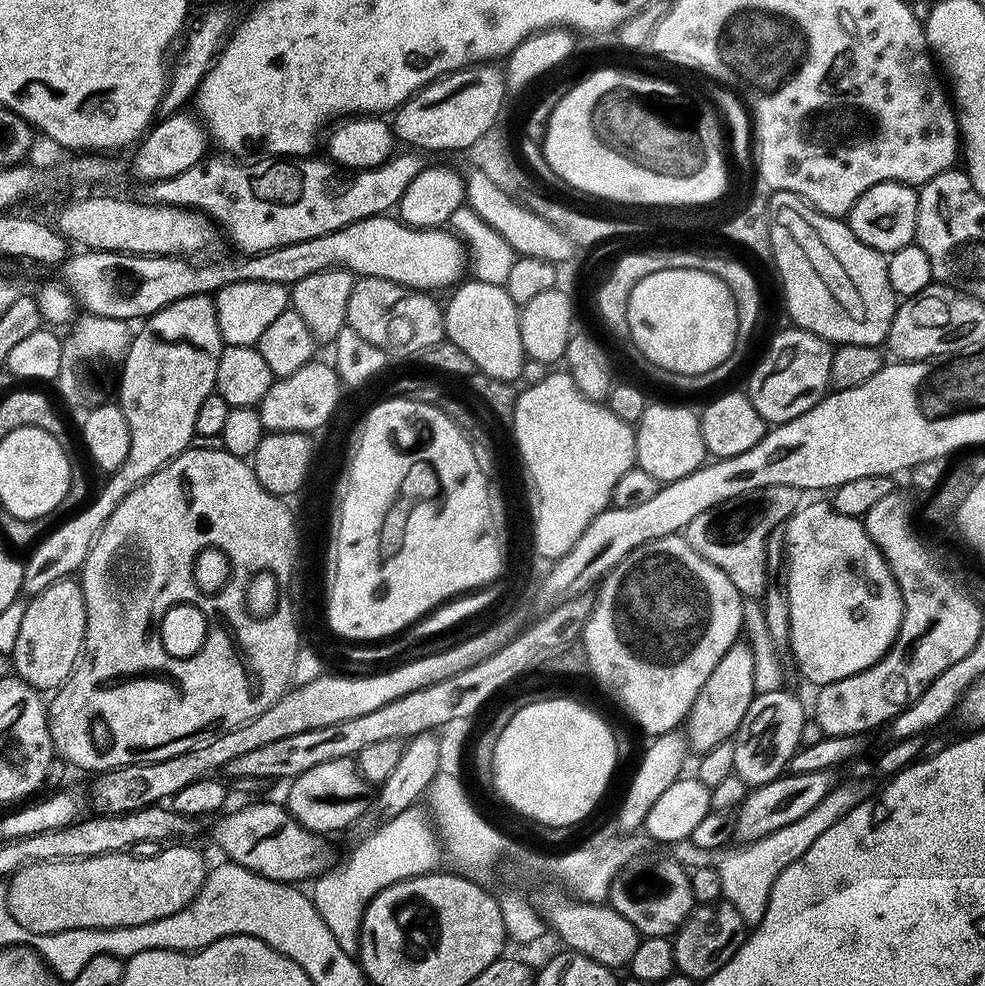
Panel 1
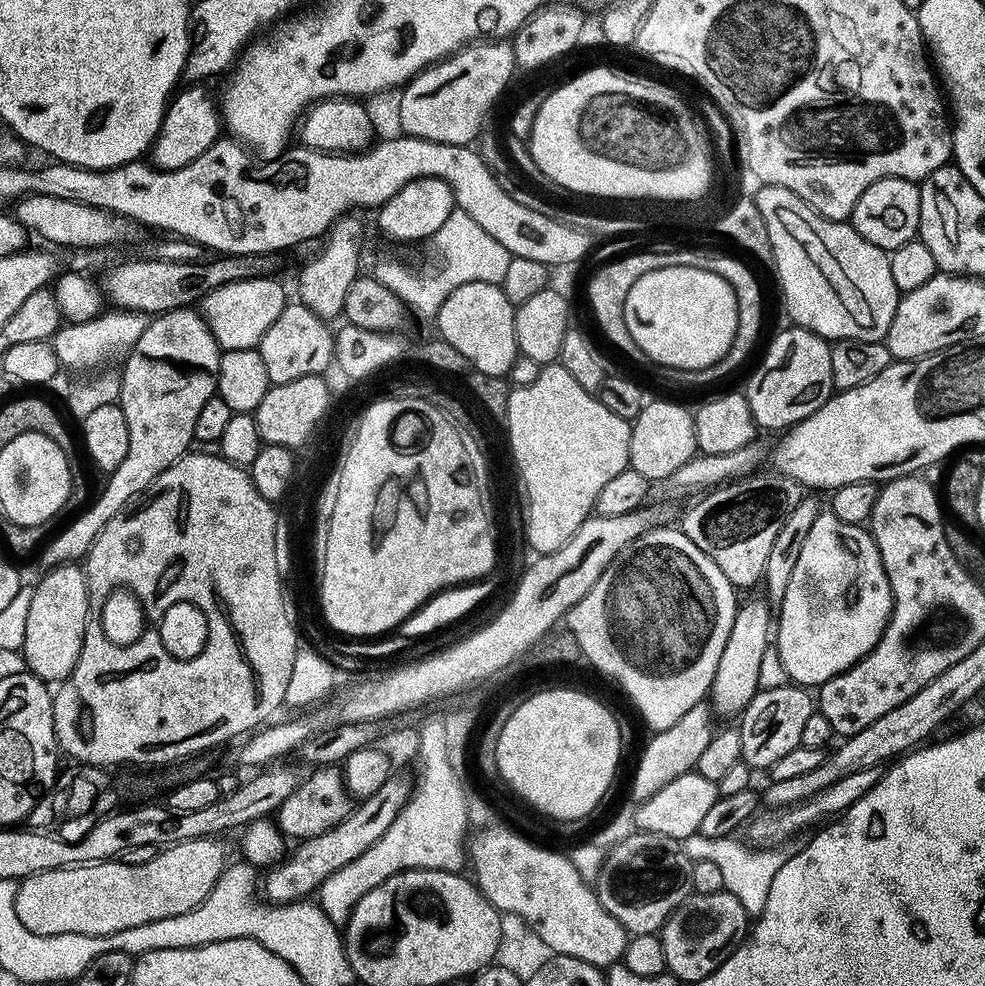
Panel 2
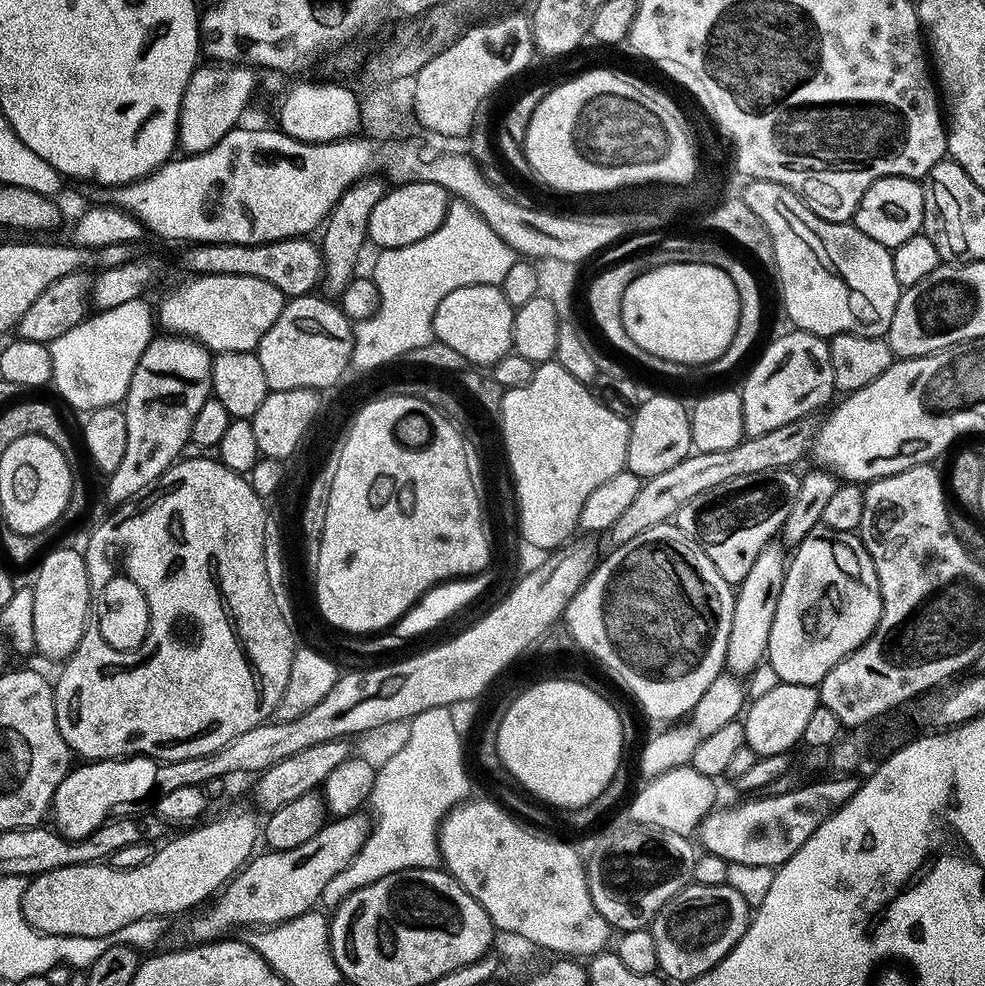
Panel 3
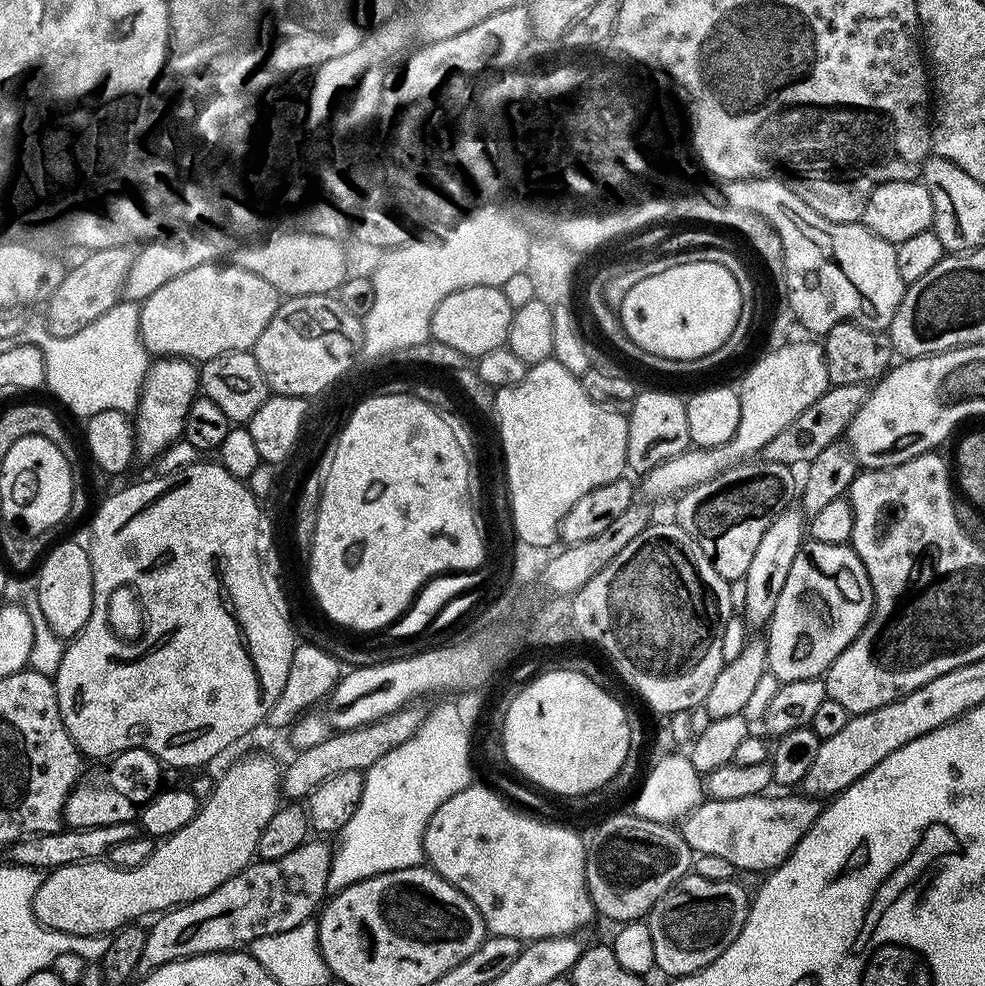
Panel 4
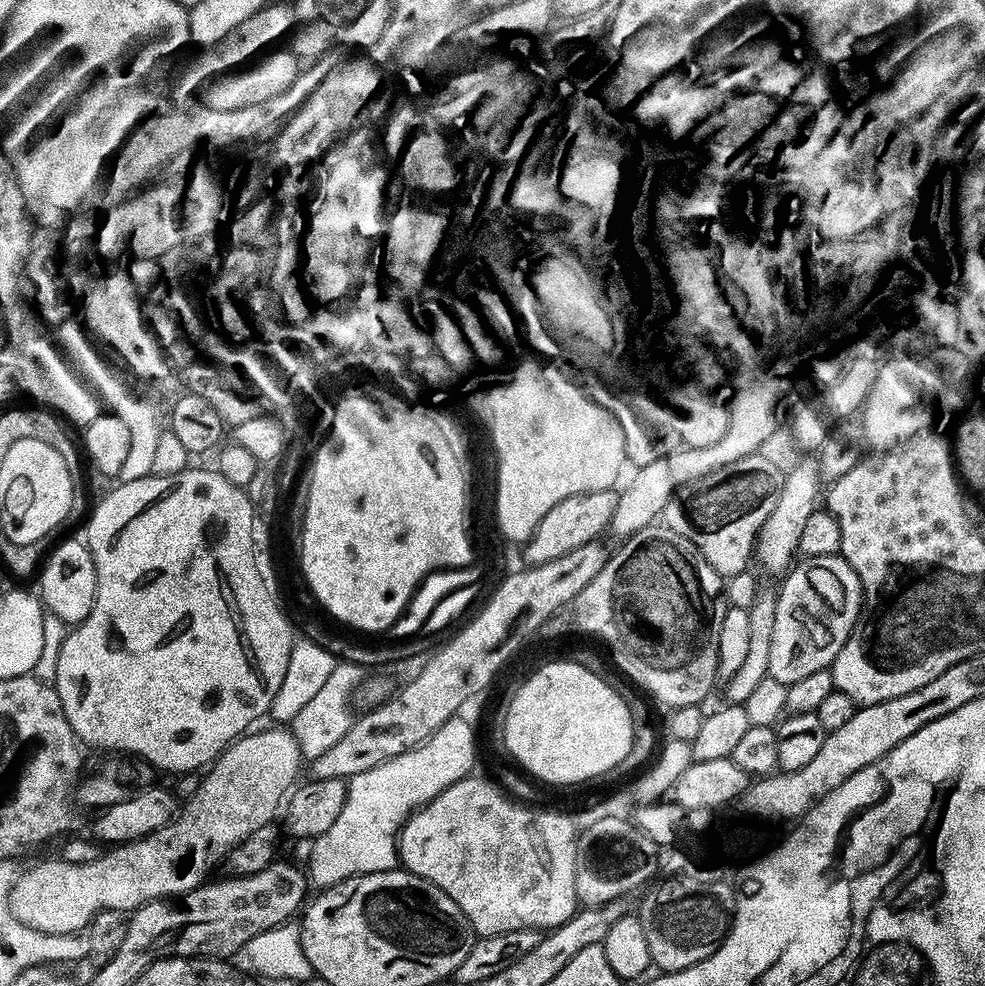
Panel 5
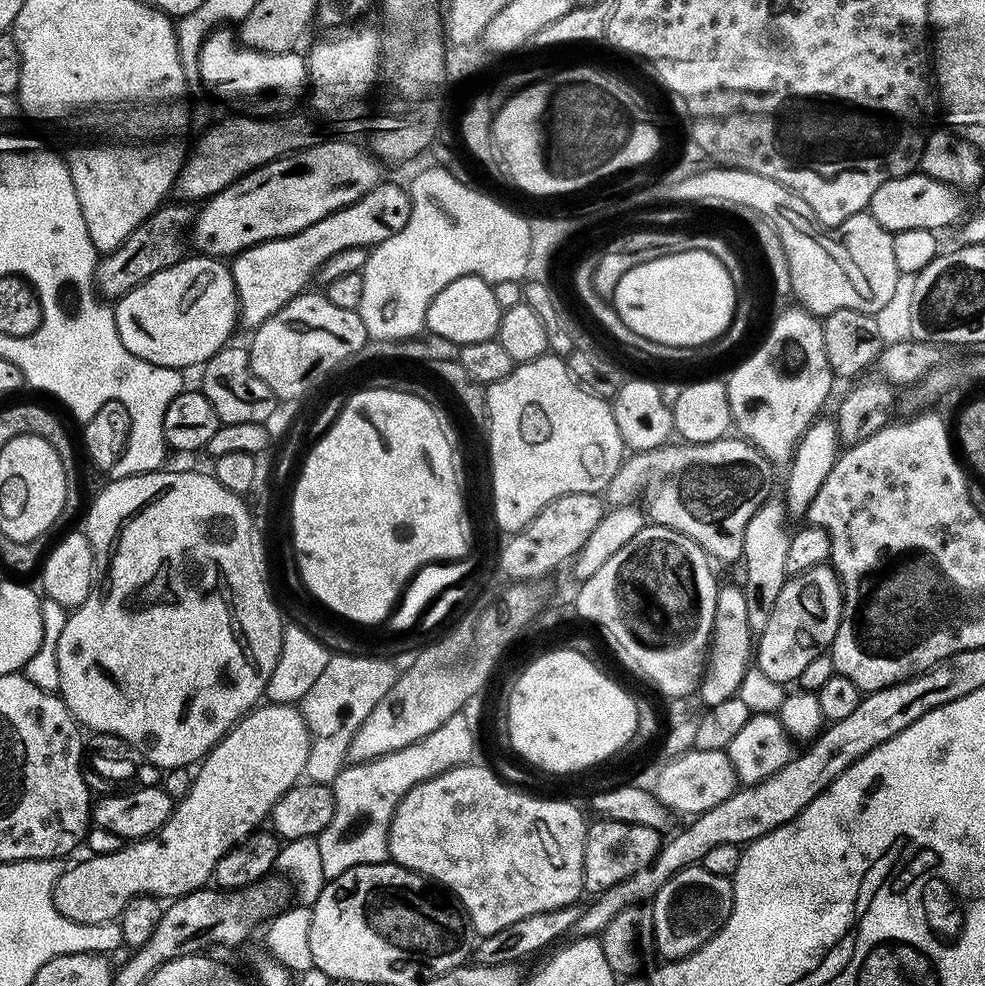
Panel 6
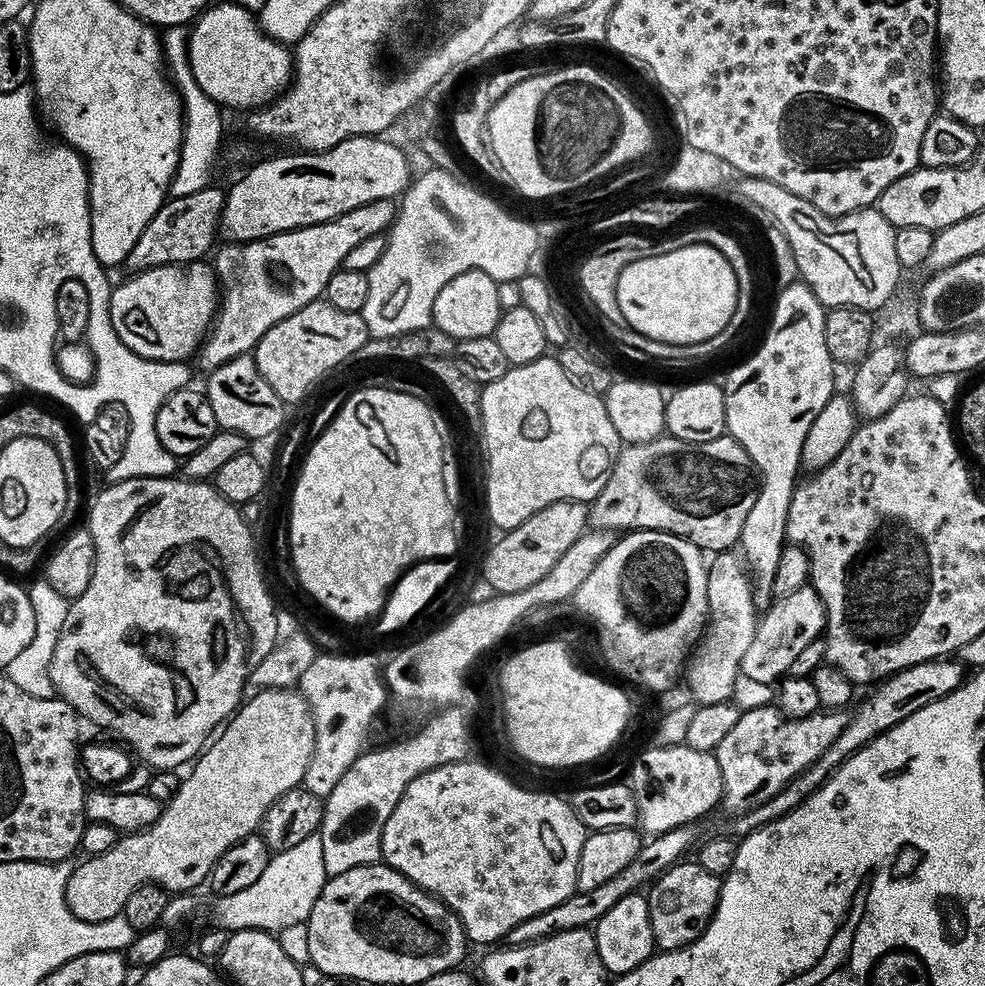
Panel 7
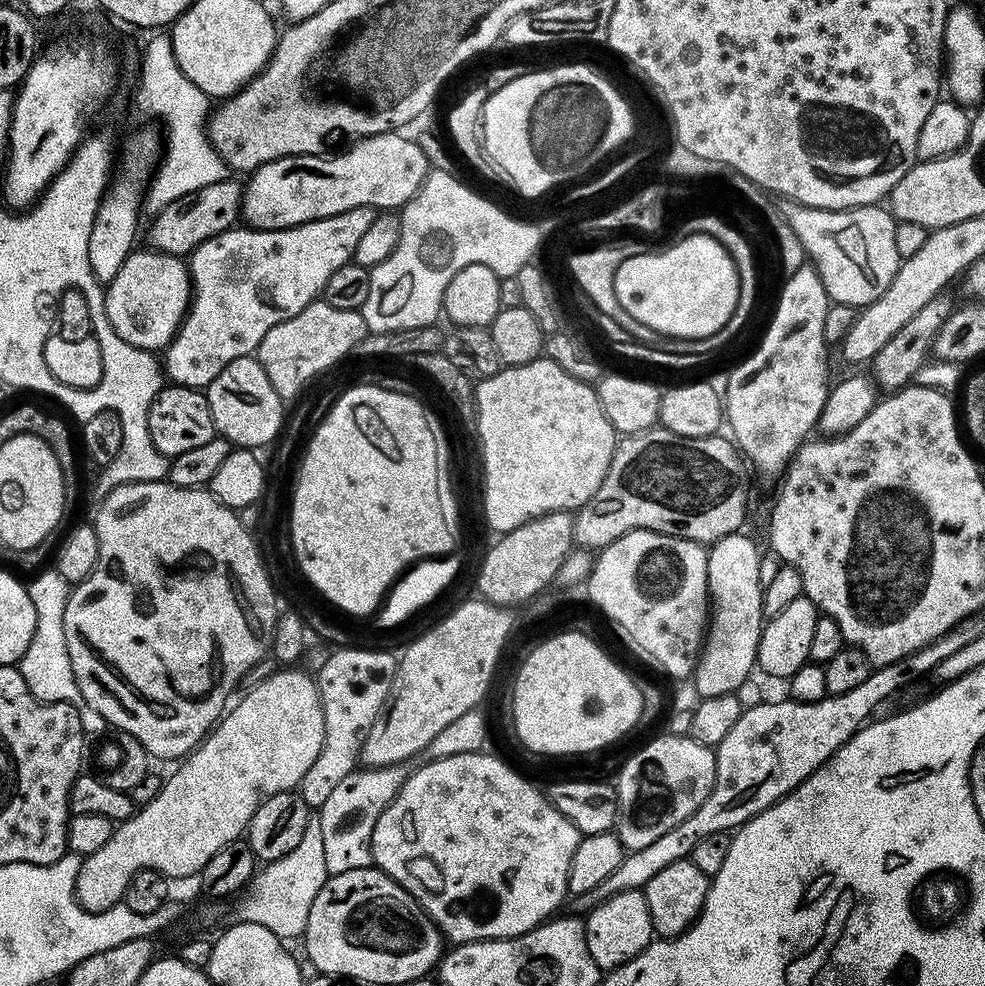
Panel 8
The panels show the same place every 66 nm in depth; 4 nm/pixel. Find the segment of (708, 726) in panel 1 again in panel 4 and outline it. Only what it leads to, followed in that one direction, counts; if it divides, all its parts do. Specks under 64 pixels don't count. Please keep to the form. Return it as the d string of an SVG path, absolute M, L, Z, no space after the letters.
M785 510L774 518L774 522L762 534L762 542L758 542L758 550L754 550L754 558L750 561L750 570L746 570L742 587L744 587L743 619L749 624L767 625L772 619L772 611L778 602L778 594L782 594L782 586L786 586L786 574L790 574L790 566L794 566L794 558L801 544L806 540L806 520L799 511Z

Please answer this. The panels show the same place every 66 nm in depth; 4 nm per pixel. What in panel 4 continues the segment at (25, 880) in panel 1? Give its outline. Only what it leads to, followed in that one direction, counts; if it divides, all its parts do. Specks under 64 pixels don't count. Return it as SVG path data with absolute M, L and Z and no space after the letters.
M244 756L225 770L224 777L215 781L212 796L201 803L200 811L193 820L172 836L161 839L146 862L133 868L116 868L107 862L99 864L99 859L88 858L83 863L53 868L41 879L32 899L32 912L44 927L53 928L56 932L69 932L72 936L98 936L115 933L125 925L139 921L139 916L148 916L151 912L163 914L169 908L202 898L253 863L262 830L266 830L266 822L270 822L276 813L276 799L281 799L281 788L281 765L276 765L268 756Z

